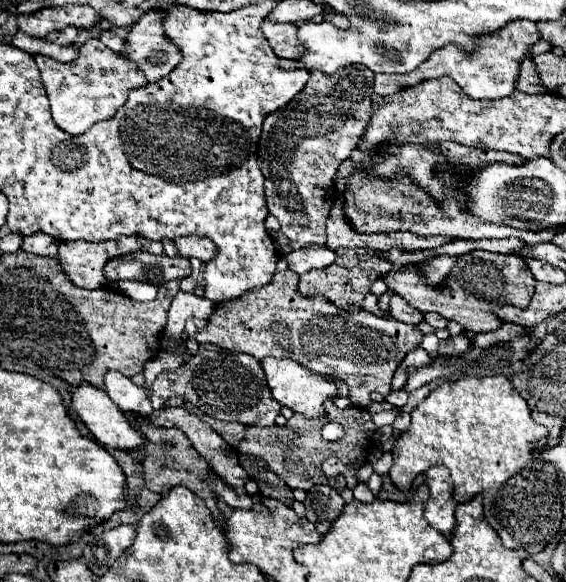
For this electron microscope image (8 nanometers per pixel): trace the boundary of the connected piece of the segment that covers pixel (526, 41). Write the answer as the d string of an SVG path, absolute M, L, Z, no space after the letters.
M517 21L509 23L509 27L503 27L497 35L489 35L485 43L481 43L481 51L477 55L461 55L455 47L443 47L441 51L435 51L417 71L411 71L409 75L381 75L381 97L393 95L401 91L405 85L417 85L427 79L437 79L441 75L449 75L461 89L475 99L493 99L493 97L505 97L511 95L517 89L519 79L519 67L523 59L531 59L531 47L541 39L535 23L529 21Z

